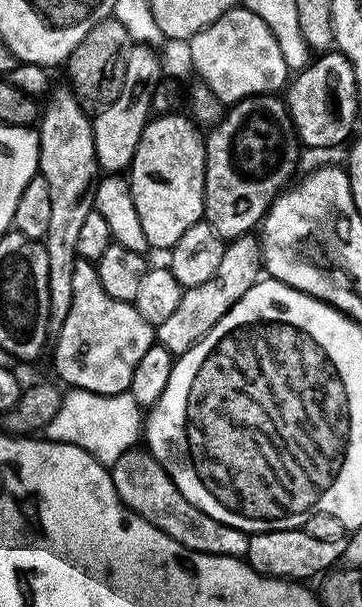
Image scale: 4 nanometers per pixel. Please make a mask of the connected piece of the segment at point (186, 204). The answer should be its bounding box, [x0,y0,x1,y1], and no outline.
[129,112,207,252]

